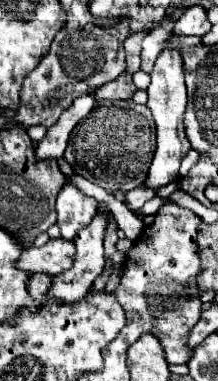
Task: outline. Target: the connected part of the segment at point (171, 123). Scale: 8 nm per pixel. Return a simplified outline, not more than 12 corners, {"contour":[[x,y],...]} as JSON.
{"contour":[[168,40],[152,70],[148,108],[158,148],[146,188],[180,178],[184,134],[182,52]]}

